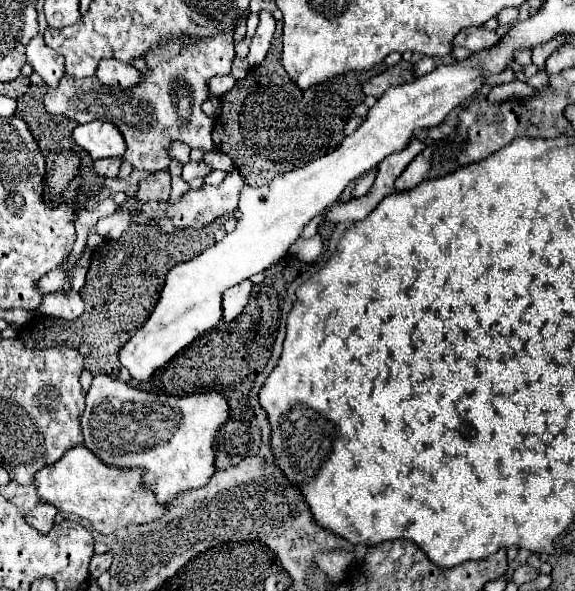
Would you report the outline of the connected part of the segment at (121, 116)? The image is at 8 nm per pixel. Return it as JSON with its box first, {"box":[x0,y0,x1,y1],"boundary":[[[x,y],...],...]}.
{"box":[29,33,235,171],"boundary":[[[221,33],[215,37],[207,37],[207,39],[199,39],[199,41],[189,41],[189,39],[179,39],[179,41],[169,41],[163,47],[153,49],[145,61],[149,65],[149,71],[145,73],[145,79],[141,85],[137,85],[135,89],[113,89],[113,87],[105,87],[101,85],[101,81],[97,81],[97,77],[85,77],[81,81],[77,79],[69,79],[63,77],[57,85],[57,89],[51,89],[49,85],[45,85],[45,81],[41,81],[41,77],[37,77],[35,73],[29,77],[31,85],[37,87],[45,87],[45,109],[51,115],[63,115],[69,117],[77,123],[89,123],[89,121],[109,121],[113,125],[119,127],[119,131],[125,137],[127,143],[127,151],[125,151],[125,159],[135,167],[135,169],[143,169],[143,171],[161,171],[169,167],[169,157],[167,157],[167,149],[169,143],[173,139],[185,141],[189,147],[195,149],[203,149],[203,153],[209,153],[215,149],[213,139],[211,139],[211,131],[213,131],[213,119],[209,119],[203,111],[201,105],[203,101],[209,97],[207,91],[207,81],[215,75],[229,75],[231,73],[231,63],[235,59],[235,51],[233,51],[233,33]]]}

